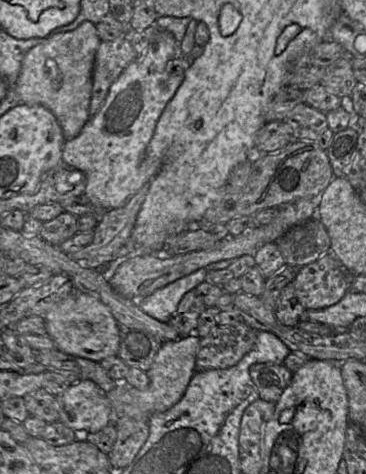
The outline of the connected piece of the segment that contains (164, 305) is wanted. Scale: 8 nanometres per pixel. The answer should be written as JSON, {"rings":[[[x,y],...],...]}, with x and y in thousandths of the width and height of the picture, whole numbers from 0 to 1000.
{"rings":[[[546,565],[369,637],[407,667],[443,681],[459,681],[478,662],[497,627],[560,593],[563,578],[566,568]]]}

